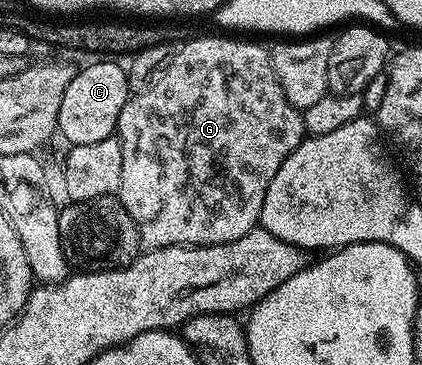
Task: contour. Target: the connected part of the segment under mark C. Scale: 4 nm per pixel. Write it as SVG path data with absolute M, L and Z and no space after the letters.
M105 61L109 62L91 62L84 70L76 69L73 80L69 80L69 88L65 88L57 130L71 146L97 144L97 140L105 140L116 133L121 108L125 108L129 97L127 71L115 63L118 61Z

